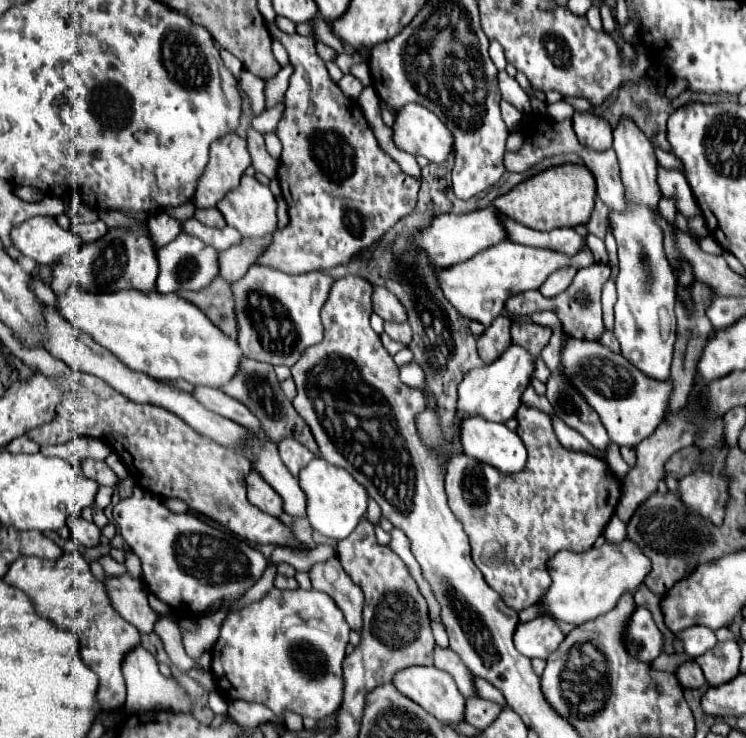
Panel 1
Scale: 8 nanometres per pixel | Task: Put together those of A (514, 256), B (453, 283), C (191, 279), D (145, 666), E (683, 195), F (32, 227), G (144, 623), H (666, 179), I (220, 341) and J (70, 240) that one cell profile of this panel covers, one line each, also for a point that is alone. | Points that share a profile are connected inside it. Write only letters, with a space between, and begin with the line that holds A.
A B
C
D
E H
F J
G
I

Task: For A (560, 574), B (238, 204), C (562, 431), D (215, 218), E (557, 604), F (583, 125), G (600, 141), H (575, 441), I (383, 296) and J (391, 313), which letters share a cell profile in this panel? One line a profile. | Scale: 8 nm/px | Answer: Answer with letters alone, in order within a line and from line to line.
A E
B
C H
D
F G
I J

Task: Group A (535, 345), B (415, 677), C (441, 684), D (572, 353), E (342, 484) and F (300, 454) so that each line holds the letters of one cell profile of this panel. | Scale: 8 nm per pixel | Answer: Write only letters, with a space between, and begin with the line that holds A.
A
B C
D
E
F

